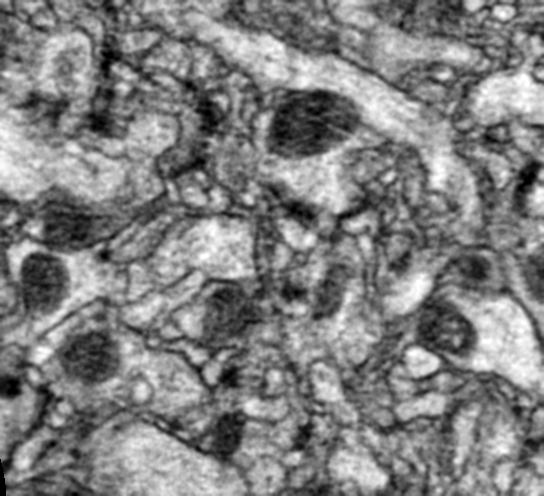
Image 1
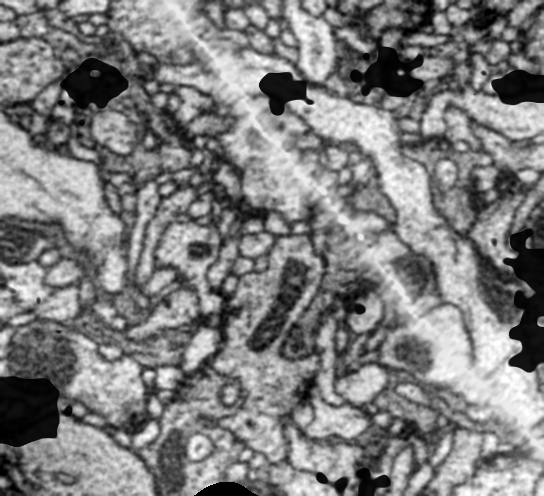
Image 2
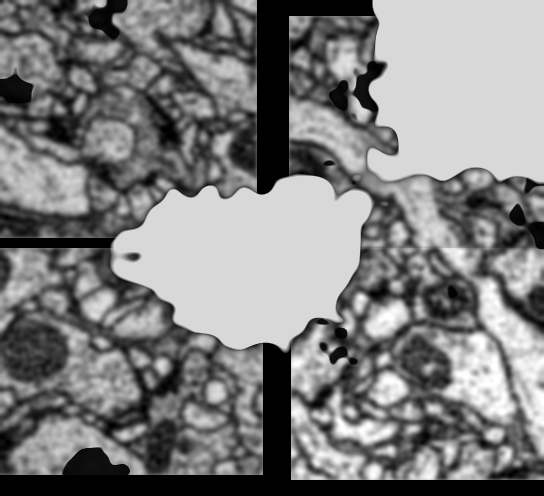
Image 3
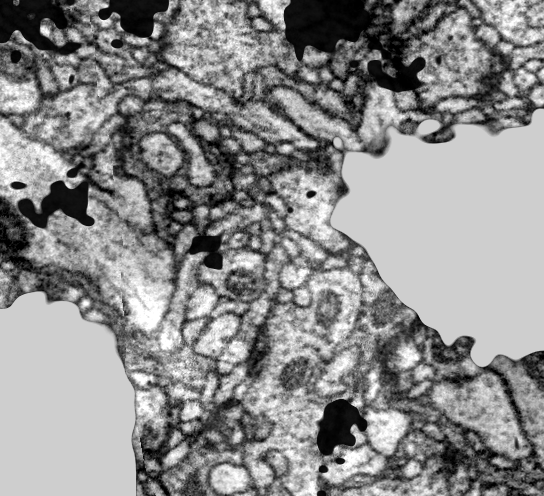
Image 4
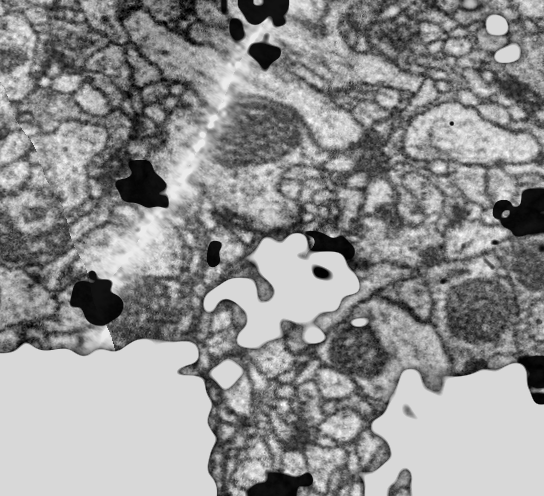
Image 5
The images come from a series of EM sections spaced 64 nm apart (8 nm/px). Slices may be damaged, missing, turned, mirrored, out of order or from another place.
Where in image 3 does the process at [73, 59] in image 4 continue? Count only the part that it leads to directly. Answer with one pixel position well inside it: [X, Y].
[7, 8]

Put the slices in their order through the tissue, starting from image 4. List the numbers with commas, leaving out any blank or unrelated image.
4, 2, 3, 1, 5

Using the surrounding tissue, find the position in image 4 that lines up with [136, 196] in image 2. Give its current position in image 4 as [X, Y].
[177, 223]

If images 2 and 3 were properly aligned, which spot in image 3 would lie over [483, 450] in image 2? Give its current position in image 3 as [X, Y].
[498, 465]

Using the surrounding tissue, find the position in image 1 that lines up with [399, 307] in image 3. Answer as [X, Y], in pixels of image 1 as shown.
[423, 280]

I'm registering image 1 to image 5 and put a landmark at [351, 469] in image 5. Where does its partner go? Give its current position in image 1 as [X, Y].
[449, 445]

